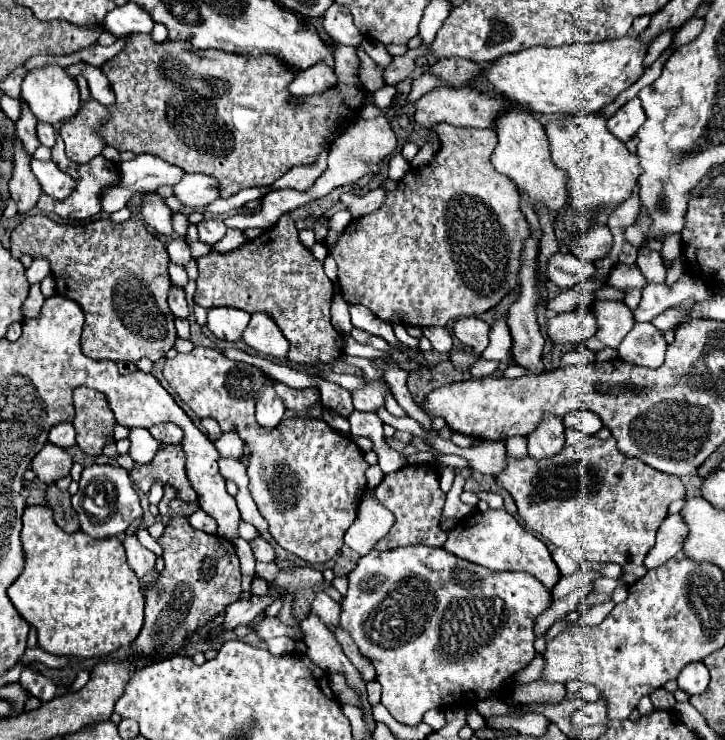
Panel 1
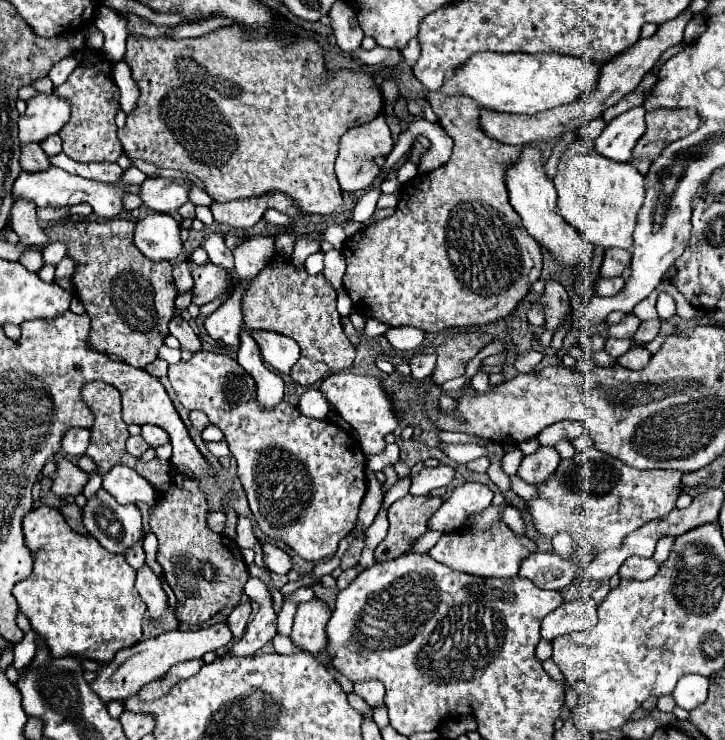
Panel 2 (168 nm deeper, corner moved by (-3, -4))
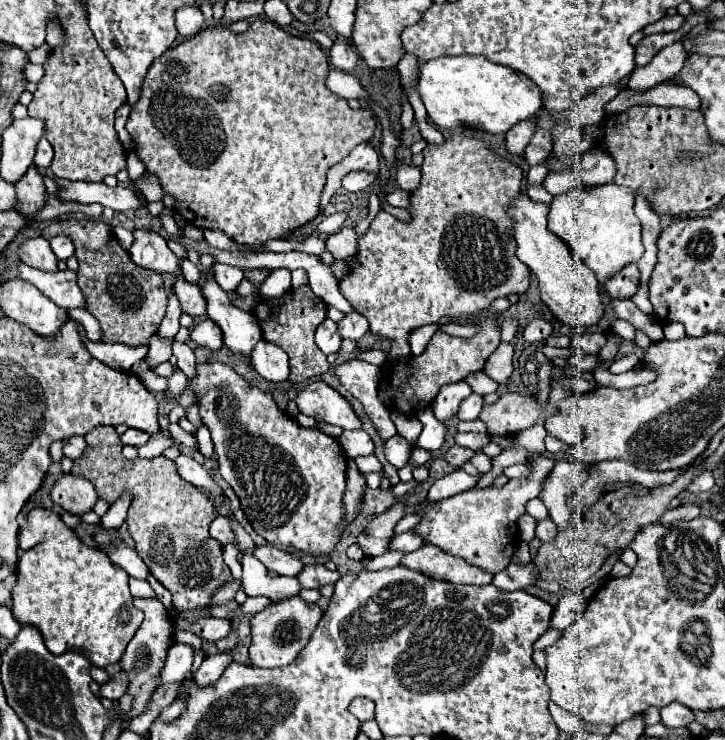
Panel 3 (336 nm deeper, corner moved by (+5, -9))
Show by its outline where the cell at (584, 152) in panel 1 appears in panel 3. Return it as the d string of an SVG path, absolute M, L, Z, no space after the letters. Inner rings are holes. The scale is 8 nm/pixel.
M601 185L587 191L571 189L559 195L549 205L549 231L569 245L577 261L585 263L603 285L609 277L629 263L637 263L643 255L641 245L641 223L633 213L633 193L619 185Z

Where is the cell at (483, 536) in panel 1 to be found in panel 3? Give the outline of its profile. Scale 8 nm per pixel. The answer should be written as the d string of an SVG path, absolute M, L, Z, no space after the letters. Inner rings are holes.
M423 545L421 549L407 553L401 559L401 565L405 565L407 569L425 573L427 577L433 577L439 581L449 581L449 583L489 585L493 579L493 575L489 575L487 571L477 569L459 557L443 553L441 549L437 549L433 545Z

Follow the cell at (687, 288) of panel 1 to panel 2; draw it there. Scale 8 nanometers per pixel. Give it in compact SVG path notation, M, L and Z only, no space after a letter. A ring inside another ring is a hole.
M631 312L631 314L627 314L619 324L615 324L613 328L609 328L609 330L607 330L607 336L611 336L611 338L631 338L631 336L637 332L639 326L641 326L639 316Z

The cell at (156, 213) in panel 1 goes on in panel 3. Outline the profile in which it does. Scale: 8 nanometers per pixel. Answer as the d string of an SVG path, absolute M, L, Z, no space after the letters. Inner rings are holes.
M135 229L133 235L135 241L129 249L129 255L137 267L155 273L169 273L169 275L179 273L179 259L167 247L167 241L159 233L147 229Z

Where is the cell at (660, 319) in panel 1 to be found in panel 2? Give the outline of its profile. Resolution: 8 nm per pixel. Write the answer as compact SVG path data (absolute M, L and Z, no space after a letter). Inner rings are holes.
M653 318L653 320L647 320L647 322L643 322L643 324L639 326L637 334L633 336L633 340L635 340L637 344L645 344L645 342L653 340L653 338L659 334L661 322L663 322L661 318Z

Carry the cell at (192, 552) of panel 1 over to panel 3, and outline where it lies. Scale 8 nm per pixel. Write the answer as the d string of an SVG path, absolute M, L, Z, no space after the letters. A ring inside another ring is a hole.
M99 425L93 431L89 431L85 435L87 441L87 449L83 453L83 457L73 461L73 475L85 477L89 479L97 493L99 499L107 501L109 505L113 505L123 491L131 493L131 505L127 511L127 527L129 533L135 541L135 551L141 555L141 559L145 561L145 565L151 569L151 575L165 587L171 591L173 595L173 607L181 613L185 609L195 609L195 607L207 607L209 599L213 595L213 591L221 585L225 585L231 579L231 571L223 561L223 547L209 535L209 525L211 521L219 515L217 503L205 495L203 491L199 491L195 485L187 483L185 479L179 477L177 467L171 459L167 457L155 457L155 459L135 459L129 461L121 455L121 441L119 435L115 431L115 427L111 425Z

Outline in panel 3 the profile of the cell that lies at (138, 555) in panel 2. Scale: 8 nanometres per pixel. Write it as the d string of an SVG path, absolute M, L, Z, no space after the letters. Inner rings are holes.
M131 579L131 581L129 581L129 587L131 587L133 597L141 597L141 599L153 599L153 597L155 597L155 591L151 589L151 585L149 585L147 581Z

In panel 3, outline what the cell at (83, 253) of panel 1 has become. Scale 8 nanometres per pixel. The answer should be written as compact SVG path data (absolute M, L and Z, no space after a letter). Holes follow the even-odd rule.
M67 219L43 229L45 239L59 233L65 233L75 241L75 257L79 259L77 283L87 299L89 313L101 323L103 341L129 347L149 345L149 339L157 333L167 309L167 293L161 275L133 265L129 253L123 251L107 223L89 221L87 227L81 227L77 219Z

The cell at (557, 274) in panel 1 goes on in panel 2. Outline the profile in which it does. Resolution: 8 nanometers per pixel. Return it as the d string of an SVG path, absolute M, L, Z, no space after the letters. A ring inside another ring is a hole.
M617 276L617 278L599 278L595 282L595 292L601 294L601 296L613 296L623 288L623 282L625 280L621 276Z

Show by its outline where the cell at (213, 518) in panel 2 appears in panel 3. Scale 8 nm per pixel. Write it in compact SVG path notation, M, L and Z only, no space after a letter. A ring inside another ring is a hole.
M217 517L217 519L211 523L209 533L211 533L211 537L217 539L221 545L227 545L227 543L233 543L233 541L235 541L235 533L233 533L231 519L229 519L229 517Z

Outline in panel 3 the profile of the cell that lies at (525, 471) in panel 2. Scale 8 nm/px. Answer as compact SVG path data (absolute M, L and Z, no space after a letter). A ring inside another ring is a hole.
M537 457L531 461L531 467L533 471L529 479L511 479L503 487L473 487L437 503L423 499L415 507L421 521L413 527L413 533L417 533L423 543L431 543L453 557L461 557L487 573L495 575L503 571L521 543L517 535L517 519L525 513L525 503L539 495L541 485L553 467L553 459Z

